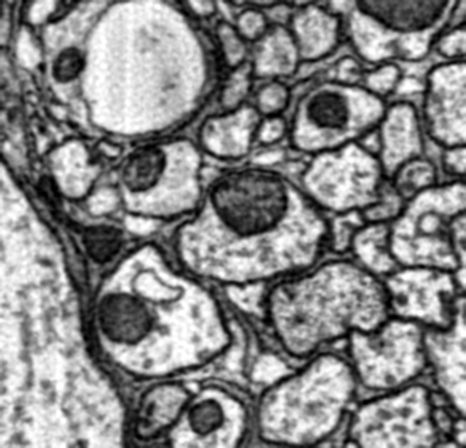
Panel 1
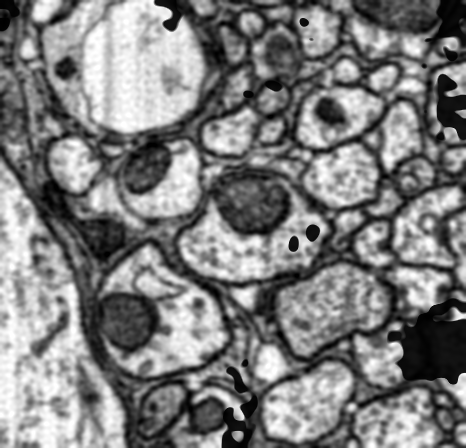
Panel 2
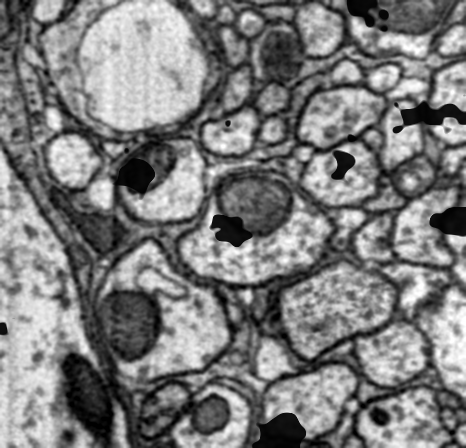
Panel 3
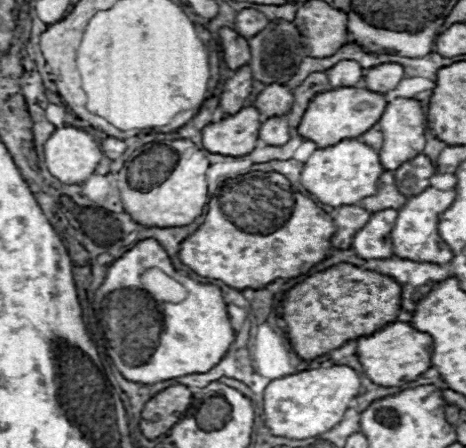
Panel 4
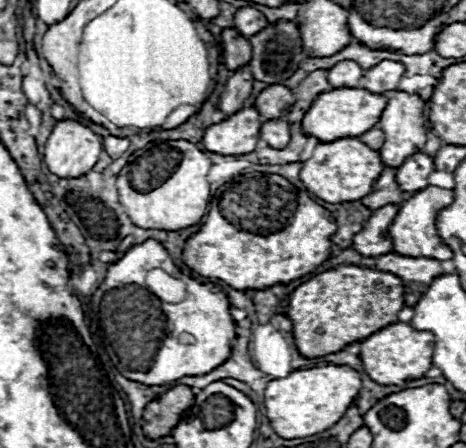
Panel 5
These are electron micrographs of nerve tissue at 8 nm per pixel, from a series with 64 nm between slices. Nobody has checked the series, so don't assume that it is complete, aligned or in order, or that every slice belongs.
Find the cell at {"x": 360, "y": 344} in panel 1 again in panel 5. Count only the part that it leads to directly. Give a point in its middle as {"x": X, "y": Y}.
{"x": 397, "y": 354}

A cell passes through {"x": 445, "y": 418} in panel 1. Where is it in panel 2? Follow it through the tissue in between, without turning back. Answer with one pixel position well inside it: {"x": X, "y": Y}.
{"x": 444, "y": 417}

